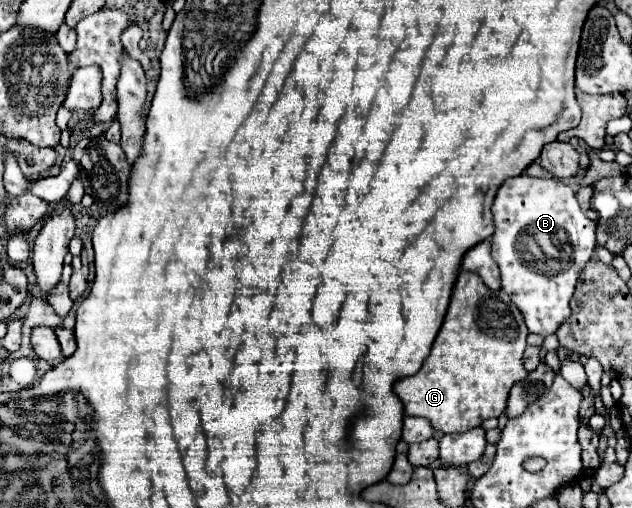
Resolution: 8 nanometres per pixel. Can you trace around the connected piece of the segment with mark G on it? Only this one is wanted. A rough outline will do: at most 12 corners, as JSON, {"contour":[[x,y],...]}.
{"contour":[[461,270],[431,354],[395,382],[439,434],[501,416],[523,316]]}

